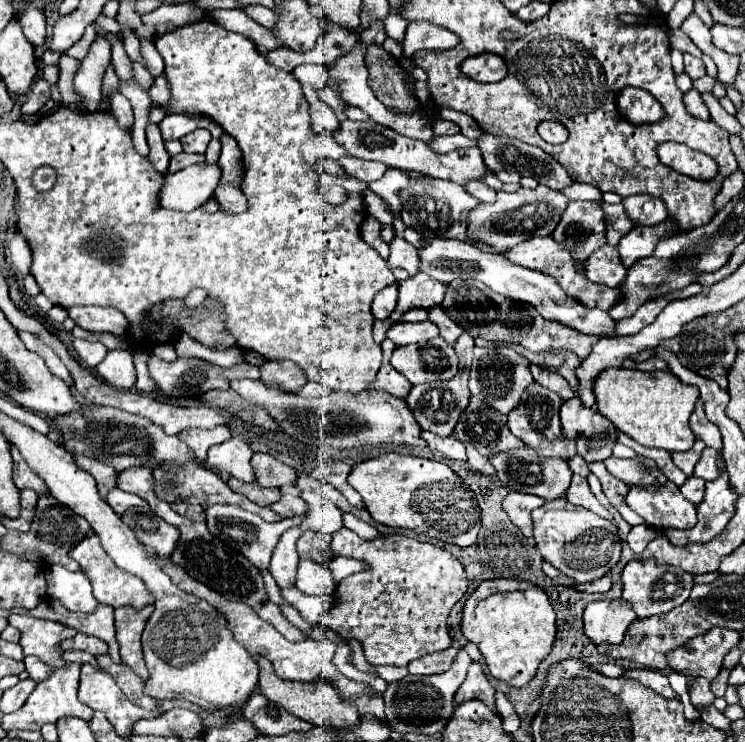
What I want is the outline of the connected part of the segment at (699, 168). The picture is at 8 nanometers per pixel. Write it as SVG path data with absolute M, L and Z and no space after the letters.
M681 143L659 145L657 153L665 165L697 181L711 181L717 175L717 163L709 155L701 151L693 151Z

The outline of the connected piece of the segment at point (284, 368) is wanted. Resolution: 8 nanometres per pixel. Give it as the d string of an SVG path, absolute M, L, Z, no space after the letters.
M265 361L259 369L261 369L261 379L267 385L279 387L281 391L297 393L307 383L303 373L299 373L299 369L291 365L291 361Z

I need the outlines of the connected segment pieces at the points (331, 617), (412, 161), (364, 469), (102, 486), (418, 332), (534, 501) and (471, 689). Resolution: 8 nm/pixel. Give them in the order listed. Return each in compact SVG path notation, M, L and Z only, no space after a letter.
M347 527L333 533L329 551L331 555L365 559L371 565L369 571L349 577L349 587L343 587L343 605L327 615L327 627L343 639L361 641L371 665L407 667L413 659L451 647L447 617L469 587L465 569L455 555L401 533L365 541Z
M343 121L341 127L335 131L335 141L339 141L351 157L357 159L369 159L369 161L381 161L387 167L397 167L401 171L419 171L425 173L429 177L435 179L445 179L445 181L455 181L459 185L465 185L473 179L481 179L489 169L483 163L483 157L479 153L477 147L469 147L469 149L455 149L449 151L445 155L435 153L429 145L425 145L423 141L415 141L409 137L403 137L399 133L395 133L393 129L387 129L375 121L365 121L365 123L357 123L357 121Z
M383 453L359 463L347 481L359 491L371 517L383 525L413 529L419 535L441 539L443 543L455 543L459 547L477 541L481 515L475 493L445 463L413 455Z
M73 453L73 459L77 463L79 469L87 471L89 475L93 475L93 479L97 481L97 489L99 489L99 495L105 499L107 491L115 487L115 479L117 479L117 473L115 469L111 469L111 465L105 465L93 457L85 457L85 455L77 455Z
M421 321L421 323L395 323L387 331L387 337L395 345L409 345L409 343L419 343L427 341L439 335L439 329L431 321Z
M511 491L503 499L503 509L507 511L511 523L517 525L525 537L531 537L531 511L541 507L543 503L545 501L541 497L537 497L537 495Z
M471 663L463 685L455 693L455 701L463 703L467 699L481 699L483 703L491 705L491 709L495 709L493 693L495 693L495 689L491 687L491 683L489 683L483 667L479 663Z

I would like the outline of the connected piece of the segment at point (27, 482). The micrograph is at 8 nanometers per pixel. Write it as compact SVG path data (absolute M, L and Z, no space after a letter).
M11 445L11 455L13 455L13 481L15 481L17 489L29 487L29 489L37 491L39 495L45 495L47 493L45 481L35 471L31 471L31 467L27 465L27 461L23 459L23 455L19 453L19 449L15 445Z

